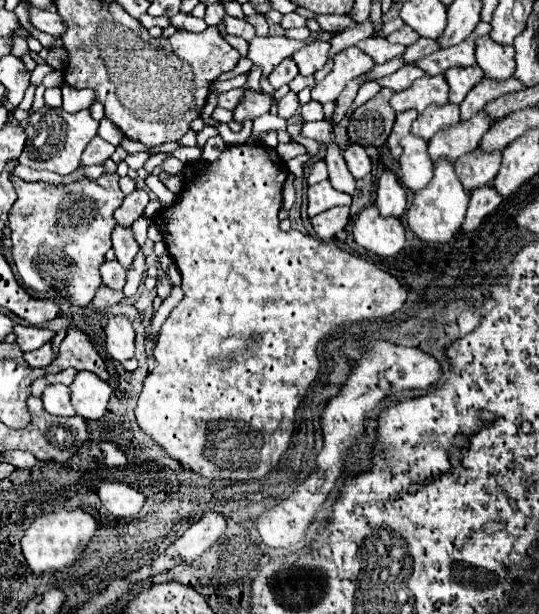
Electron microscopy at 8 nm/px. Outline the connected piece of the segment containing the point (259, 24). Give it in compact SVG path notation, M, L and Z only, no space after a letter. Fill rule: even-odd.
M256 14L247 16L245 20L254 26L257 36L266 37L268 35L269 25L265 16Z

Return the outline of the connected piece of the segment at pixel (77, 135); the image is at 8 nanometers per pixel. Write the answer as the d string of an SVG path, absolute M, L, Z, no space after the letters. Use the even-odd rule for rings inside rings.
M44 105L36 113L32 113L24 121L24 129L28 133L26 147L20 155L20 165L28 165L32 169L46 169L58 175L68 175L76 167L80 167L80 155L86 149L88 141L98 133L98 121L94 121L88 109L66 113L62 107L48 107Z

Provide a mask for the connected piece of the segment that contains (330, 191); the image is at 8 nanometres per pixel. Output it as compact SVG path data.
M322 181L318 185L308 187L308 215L310 217L336 205L350 205L350 195L336 191L330 185L330 181Z

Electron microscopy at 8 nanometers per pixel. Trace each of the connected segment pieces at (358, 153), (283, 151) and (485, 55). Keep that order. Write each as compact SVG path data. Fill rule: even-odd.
M350 143L348 149L344 151L344 159L348 163L348 169L350 173L356 177L356 179L362 179L370 173L370 157L366 155L364 147L362 145L356 145L356 143Z
M288 143L288 145L278 145L276 147L276 151L278 151L278 155L284 159L284 161L288 161L288 159L292 159L292 157L296 157L296 155L302 155L302 153L308 153L304 147L300 147L300 145L296 145L296 143Z
M482 37L476 43L476 61L490 79L508 79L514 75L512 45L496 45L490 37Z

